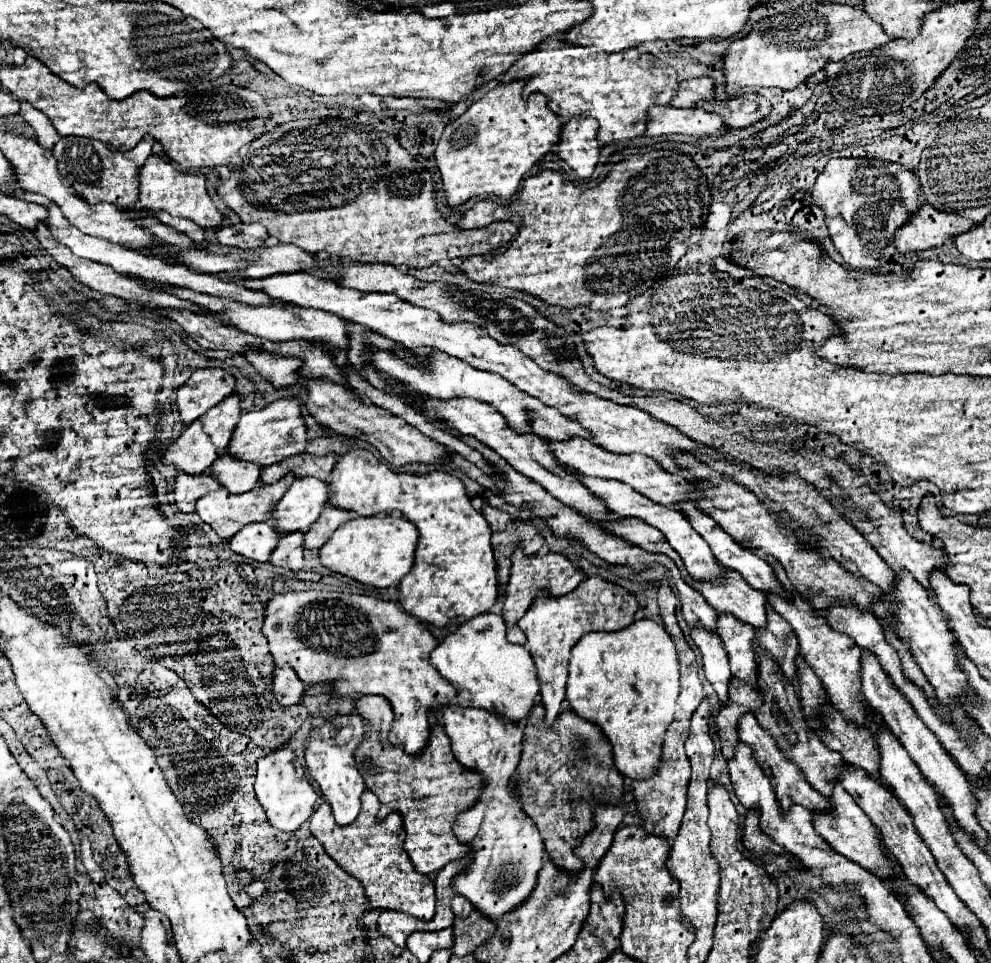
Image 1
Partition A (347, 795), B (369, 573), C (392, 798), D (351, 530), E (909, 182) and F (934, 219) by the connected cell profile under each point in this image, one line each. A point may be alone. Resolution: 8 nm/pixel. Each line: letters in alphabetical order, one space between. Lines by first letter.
A
B D
C
E
F

